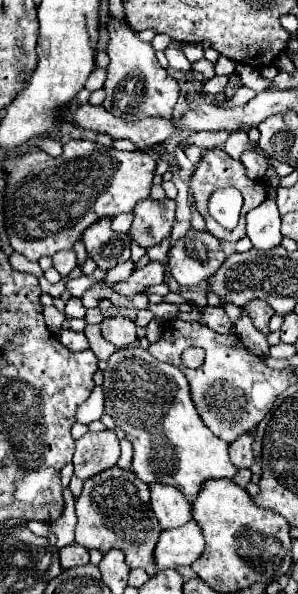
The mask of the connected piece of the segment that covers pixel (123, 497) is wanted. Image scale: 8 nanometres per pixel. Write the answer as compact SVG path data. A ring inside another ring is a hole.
M115 466L99 472L83 484L83 494L75 504L75 542L87 550L95 548L103 554L117 548L125 554L125 564L129 568L141 568L153 578L157 574L157 564L153 564L153 548L157 546L161 526L157 524L149 504L149 488L131 470Z

